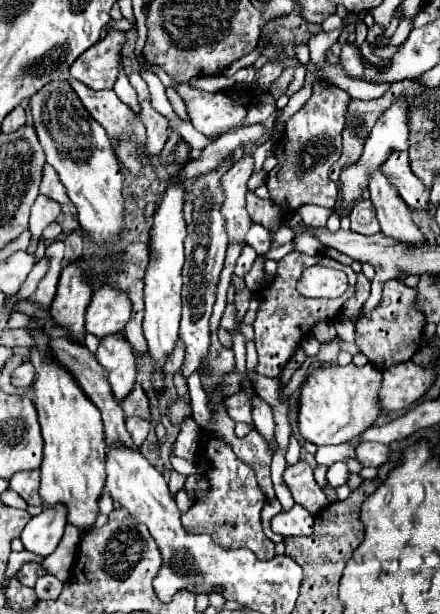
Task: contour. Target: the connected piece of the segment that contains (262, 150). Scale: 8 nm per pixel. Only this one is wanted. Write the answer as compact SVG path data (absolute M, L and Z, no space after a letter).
M267 141L256 149L256 151L253 154L253 159L255 161L254 173L258 172L263 168L263 162L269 156L274 155L274 150L275 150L275 143L272 141Z

